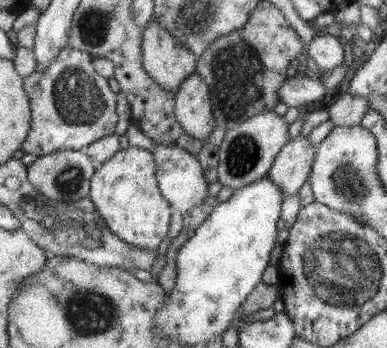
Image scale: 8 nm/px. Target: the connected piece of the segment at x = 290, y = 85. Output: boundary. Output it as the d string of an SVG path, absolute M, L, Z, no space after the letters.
M304 76L288 78L278 91L279 101L288 107L300 107L310 102L322 101L327 93L322 81Z

